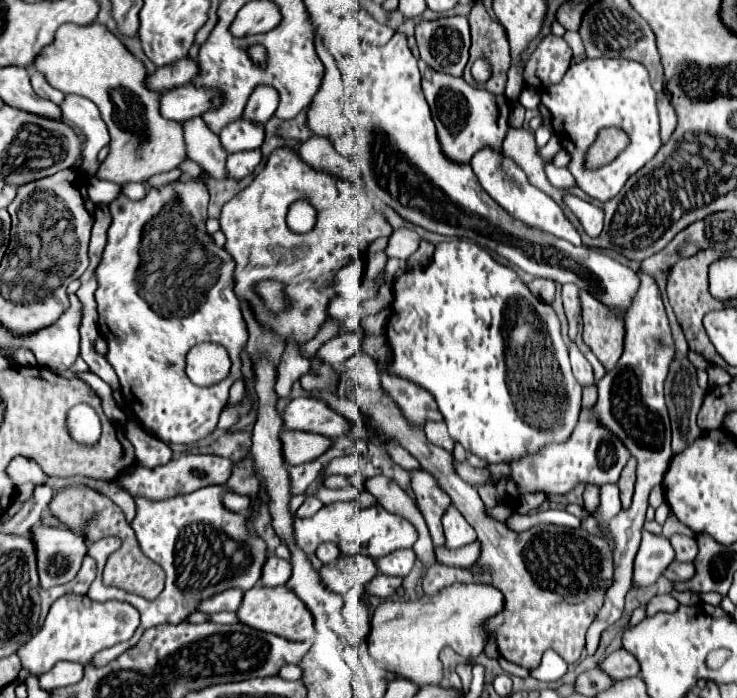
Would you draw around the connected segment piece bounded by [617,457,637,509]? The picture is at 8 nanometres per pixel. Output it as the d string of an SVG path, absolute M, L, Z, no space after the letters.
M631 457L629 463L625 465L621 479L619 479L619 491L621 491L621 507L627 509L631 505L631 497L633 497L633 485L635 485L635 459Z

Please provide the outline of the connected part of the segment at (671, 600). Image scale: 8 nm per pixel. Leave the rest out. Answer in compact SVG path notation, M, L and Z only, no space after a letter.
M658 595L646 606L646 616L653 616L660 611L672 613L676 611L678 607L679 602L671 595Z

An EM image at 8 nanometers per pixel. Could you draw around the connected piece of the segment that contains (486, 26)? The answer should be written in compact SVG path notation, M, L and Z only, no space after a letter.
M480 1L475 2L468 21L471 25L471 48L469 62L463 71L463 79L467 83L471 83L473 87L477 87L469 69L471 69L471 63L477 57L485 55L493 65L493 75L483 87L489 93L503 95L505 93L505 83L507 83L507 71L509 71L509 65L511 65L507 33L497 21L491 19Z

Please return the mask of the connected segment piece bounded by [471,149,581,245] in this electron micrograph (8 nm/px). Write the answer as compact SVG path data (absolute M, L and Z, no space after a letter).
M481 149L471 159L471 169L477 175L481 187L489 193L489 197L495 203L499 203L511 217L523 221L529 227L535 227L535 229L547 231L559 239L565 239L573 245L581 245L581 237L579 237L577 229L573 227L573 223L563 213L563 209L549 195L545 195L543 191L539 191L531 183L527 183L527 175L509 157L503 157L501 153L497 153L493 149Z

